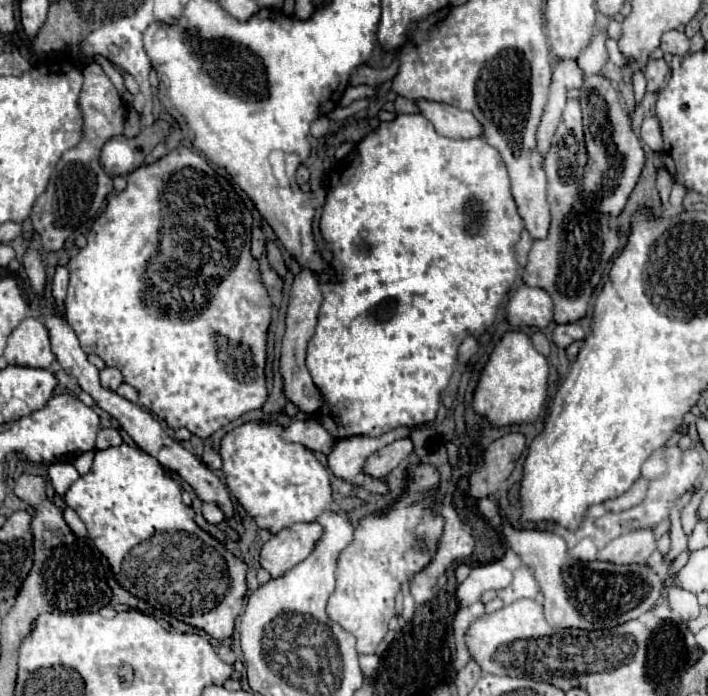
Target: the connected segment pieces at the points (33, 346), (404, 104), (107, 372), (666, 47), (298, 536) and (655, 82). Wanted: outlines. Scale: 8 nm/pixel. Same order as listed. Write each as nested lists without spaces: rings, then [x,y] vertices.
[[[23,319],[15,331],[11,331],[5,347],[5,359],[11,365],[49,367],[55,361],[47,327],[41,319]]]
[[[397,97],[395,109],[397,109],[399,115],[403,115],[403,113],[419,113],[419,107],[417,107],[413,101],[405,99],[405,97]]]
[[[105,367],[105,369],[101,369],[99,377],[101,377],[103,387],[107,387],[109,391],[115,391],[115,389],[117,389],[117,387],[123,383],[121,373],[119,373],[117,369],[113,369],[113,367]]]
[[[667,31],[661,39],[661,51],[671,55],[685,55],[689,51],[689,39],[681,31]]]
[[[295,523],[275,535],[261,549],[261,567],[271,573],[271,577],[283,575],[287,569],[295,567],[307,555],[311,555],[315,543],[319,543],[323,527],[313,523]]]
[[[653,59],[645,65],[645,79],[647,79],[647,91],[659,91],[665,83],[665,77],[669,73],[669,65],[665,59]]]

